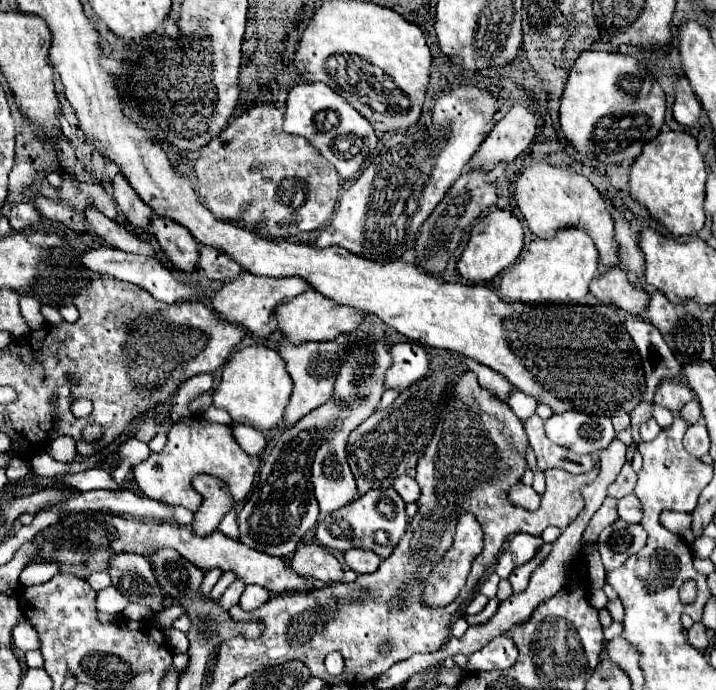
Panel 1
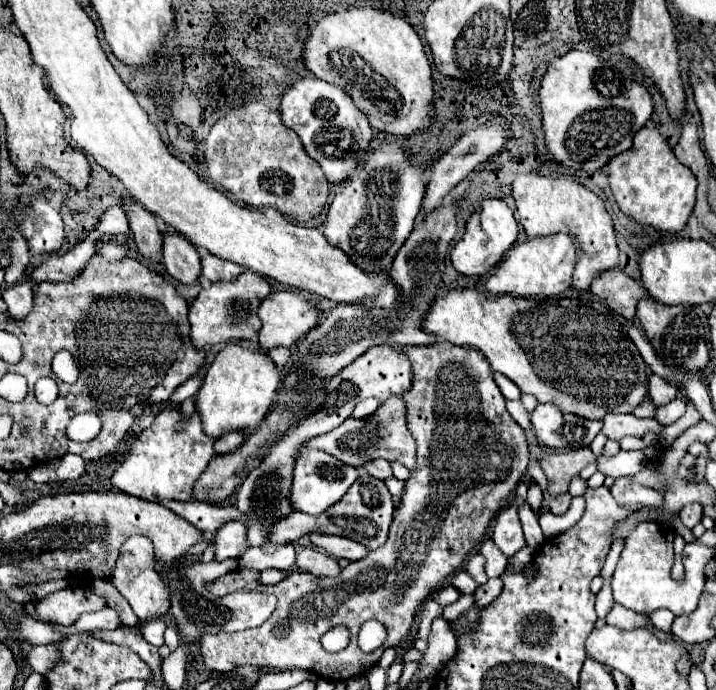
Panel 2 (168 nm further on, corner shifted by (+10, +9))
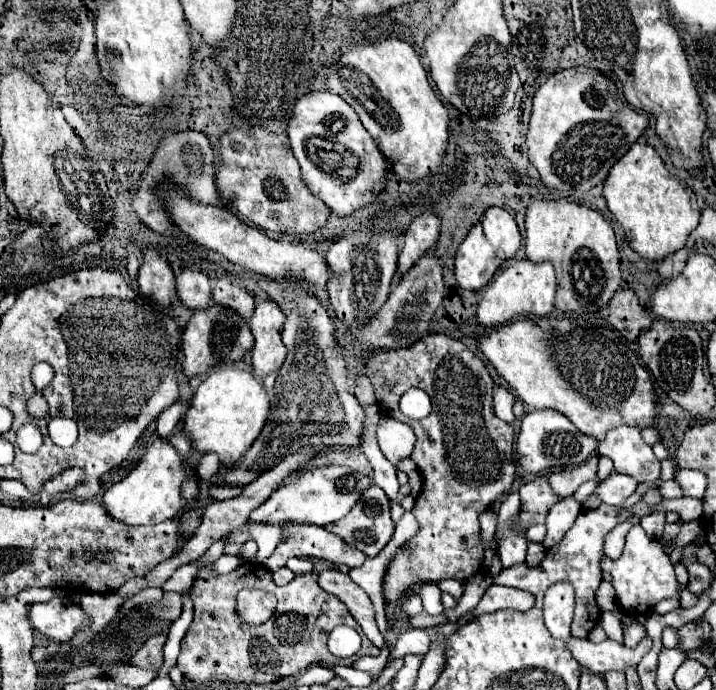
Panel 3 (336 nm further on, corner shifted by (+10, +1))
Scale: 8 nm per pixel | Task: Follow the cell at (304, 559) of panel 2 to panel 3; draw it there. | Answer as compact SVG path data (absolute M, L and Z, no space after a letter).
M324 570L318 576L318 584L320 588L324 588L328 594L338 596L350 610L350 614L354 616L354 620L362 626L366 638L376 646L376 648L384 648L384 638L378 630L376 618L374 618L374 606L368 598L368 594L350 580L348 574L342 574L340 570Z

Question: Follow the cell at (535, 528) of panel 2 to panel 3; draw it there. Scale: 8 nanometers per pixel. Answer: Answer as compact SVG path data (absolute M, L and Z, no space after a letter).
M530 544L528 554L526 554L526 566L538 566L544 560L546 548L542 544Z

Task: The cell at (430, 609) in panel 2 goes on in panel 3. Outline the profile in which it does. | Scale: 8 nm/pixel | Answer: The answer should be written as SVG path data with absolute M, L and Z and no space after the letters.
M412 594L412 596L404 598L404 600L402 600L402 604L400 604L400 610L402 610L402 612L406 612L408 616L418 614L418 612L422 610L422 602L420 602L418 594Z

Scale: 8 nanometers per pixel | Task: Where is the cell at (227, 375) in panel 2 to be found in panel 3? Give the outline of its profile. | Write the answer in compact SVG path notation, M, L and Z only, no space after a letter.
M218 366L208 372L206 380L190 400L190 408L184 416L184 432L192 438L192 448L200 450L200 454L218 454L220 466L228 468L240 462L242 454L258 438L268 412L270 400L266 388L254 378L254 374L232 366Z

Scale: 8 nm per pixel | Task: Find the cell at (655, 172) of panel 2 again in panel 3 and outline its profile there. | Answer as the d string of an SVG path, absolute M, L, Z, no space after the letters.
M646 142L632 144L632 148L612 166L602 196L606 198L608 210L622 224L630 248L648 260L662 260L684 248L690 232L700 220L694 192L666 170L656 150Z

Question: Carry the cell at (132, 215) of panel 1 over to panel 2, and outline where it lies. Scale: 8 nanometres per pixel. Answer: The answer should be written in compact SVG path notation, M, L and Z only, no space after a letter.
M132 196L122 198L122 208L126 212L130 232L138 246L138 252L144 258L160 260L162 258L162 234L156 228L154 214L148 212L144 206L140 206Z

